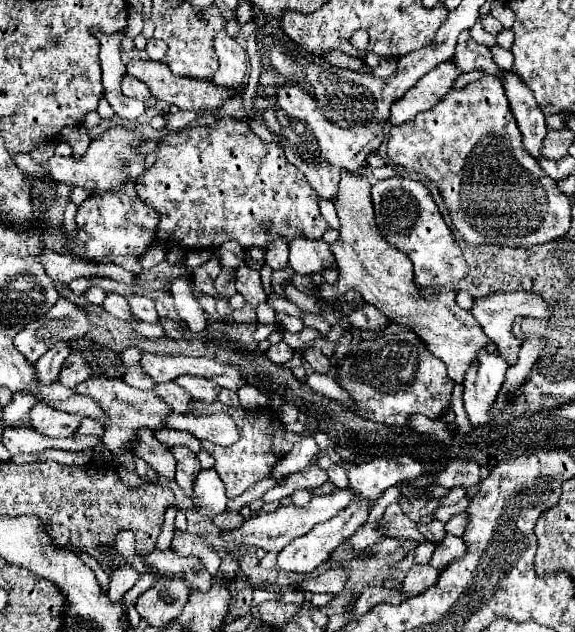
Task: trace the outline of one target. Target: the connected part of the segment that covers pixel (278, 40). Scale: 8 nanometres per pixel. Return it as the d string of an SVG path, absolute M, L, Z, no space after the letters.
M269 22L263 28L255 28L255 32L247 40L247 56L251 64L251 76L241 94L247 112L245 120L263 142L275 142L283 146L289 162L307 176L309 184L321 198L331 202L337 196L343 168L347 168L351 174L365 176L363 168L367 166L367 156L377 152L377 146L381 146L381 142L387 138L385 130L389 120L389 106L401 100L403 94L413 88L419 78L411 78L411 64L399 64L399 68L389 78L375 78L369 72L353 72L331 66L321 56L309 54L305 48L297 46L275 22Z

